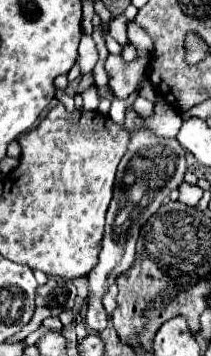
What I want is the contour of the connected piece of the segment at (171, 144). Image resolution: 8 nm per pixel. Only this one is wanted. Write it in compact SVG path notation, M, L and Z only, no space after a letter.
M129 106L125 128L131 132L131 144L125 152L125 156L119 162L117 178L115 178L115 192L113 200L107 210L105 220L105 236L103 236L103 248L99 254L99 264L89 272L89 296L87 296L87 312L85 312L85 324L91 332L103 332L107 328L107 312L101 304L101 298L109 290L111 284L115 284L117 274L123 274L129 270L129 266L135 260L135 242L139 238L141 226L155 214L155 210L161 206L161 202L177 190L183 182L183 174L187 170L185 166L185 150L179 146L177 140L165 140L149 134L147 130L137 130L141 126L141 118L137 118L137 112Z

